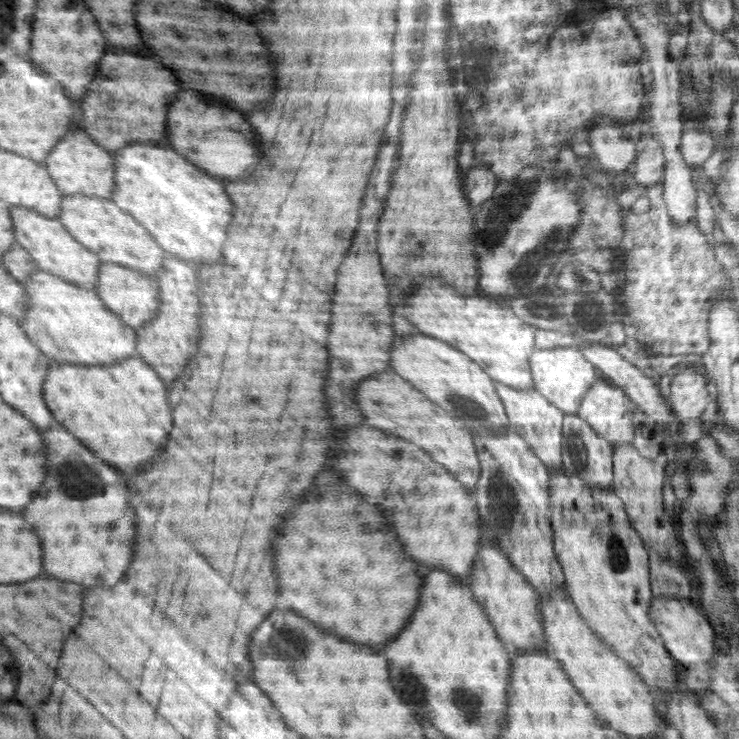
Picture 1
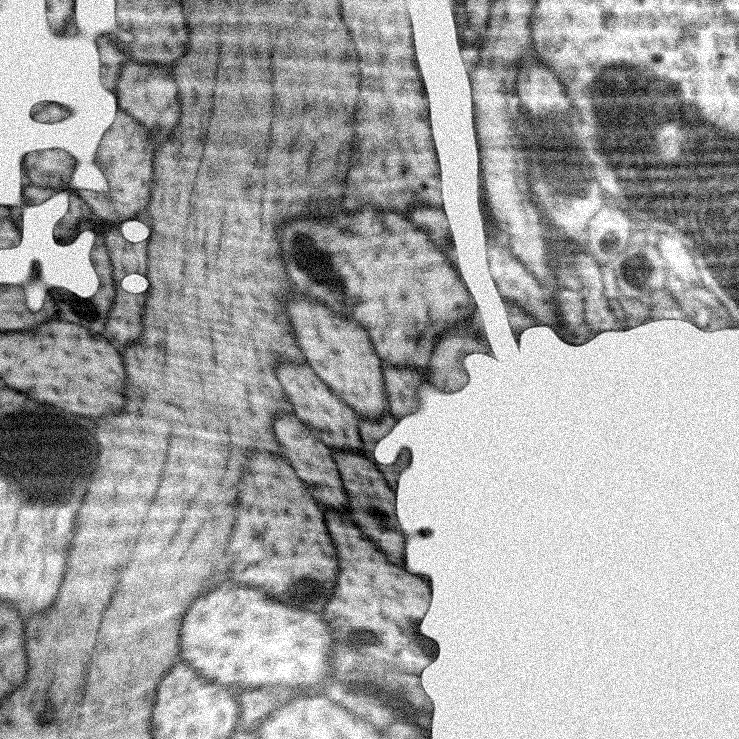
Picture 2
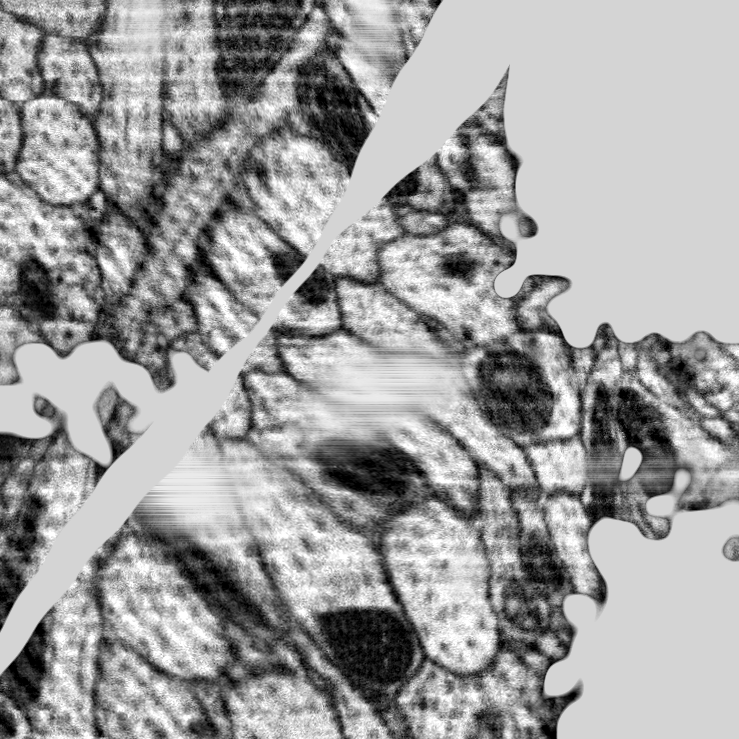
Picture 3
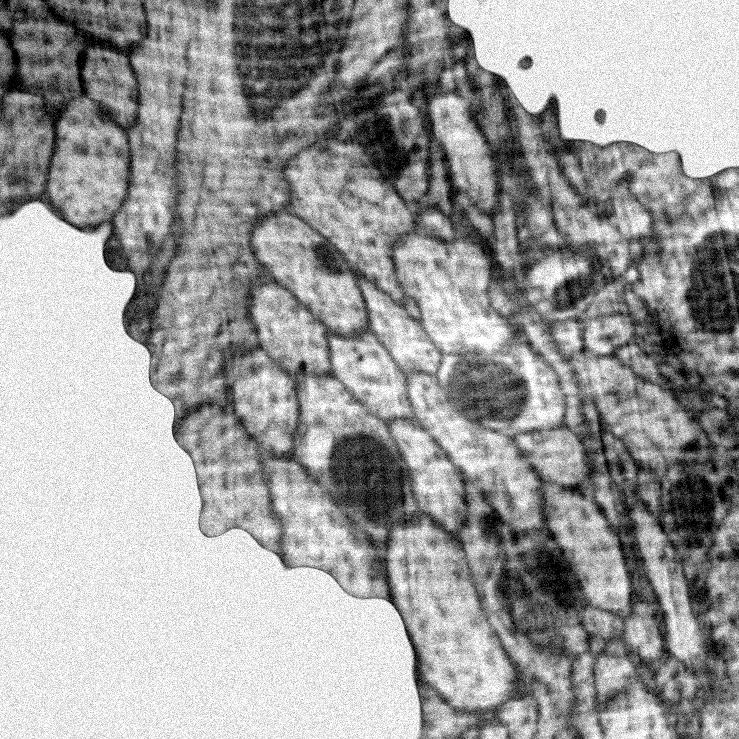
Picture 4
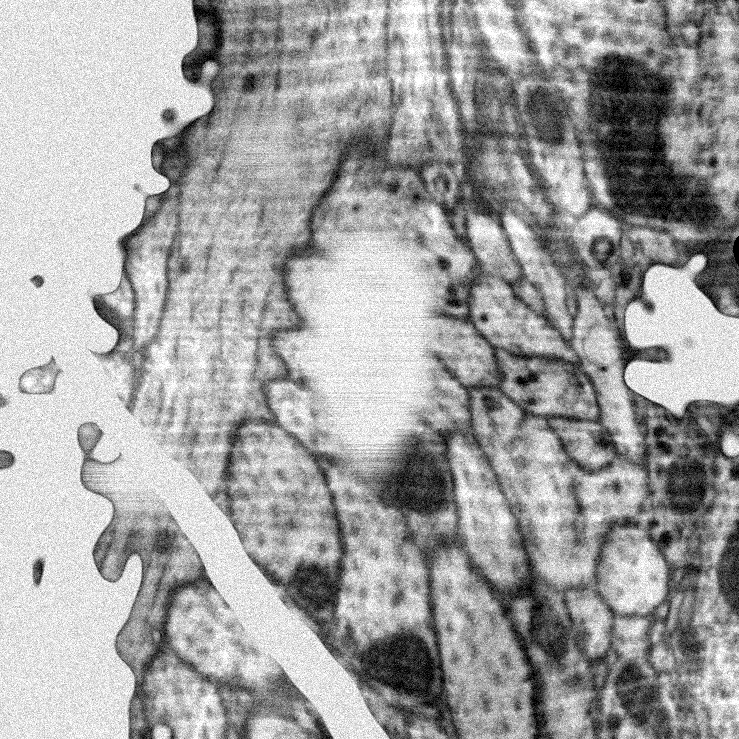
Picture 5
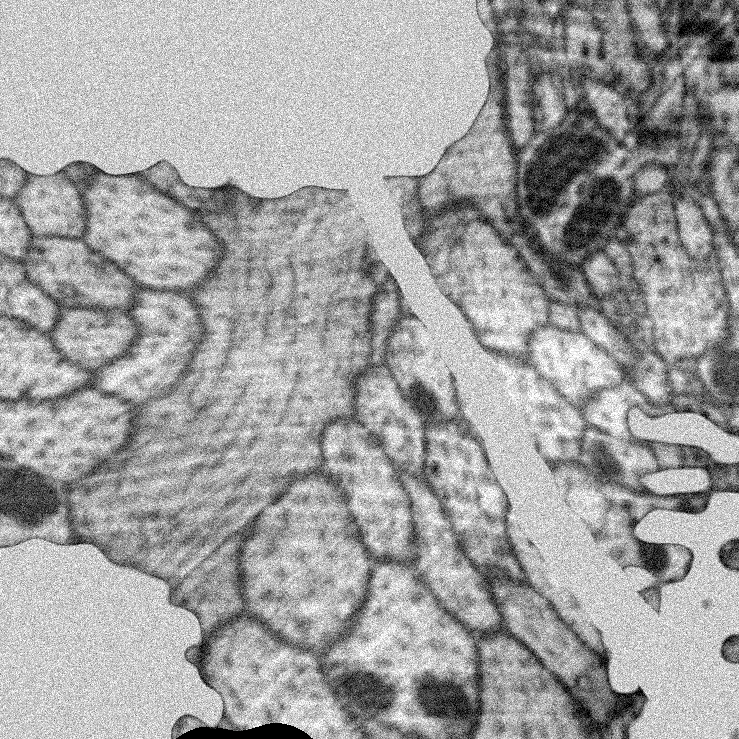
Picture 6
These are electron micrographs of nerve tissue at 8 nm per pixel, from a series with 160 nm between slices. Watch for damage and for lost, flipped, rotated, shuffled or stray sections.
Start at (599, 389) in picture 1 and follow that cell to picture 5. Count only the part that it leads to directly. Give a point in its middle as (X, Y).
(550, 387)

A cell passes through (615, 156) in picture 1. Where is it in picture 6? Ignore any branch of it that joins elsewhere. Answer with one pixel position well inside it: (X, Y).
(612, 109)

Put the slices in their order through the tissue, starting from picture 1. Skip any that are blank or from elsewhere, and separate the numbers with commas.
1, 6, 2, 5, 4, 3

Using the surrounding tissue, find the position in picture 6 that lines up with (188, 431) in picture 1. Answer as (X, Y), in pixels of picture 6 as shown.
(194, 439)

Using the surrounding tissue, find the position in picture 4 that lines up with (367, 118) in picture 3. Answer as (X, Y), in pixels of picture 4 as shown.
(400, 117)

